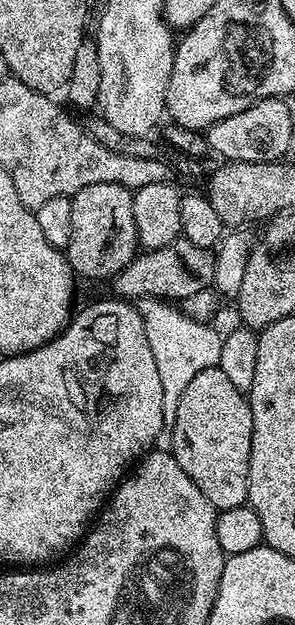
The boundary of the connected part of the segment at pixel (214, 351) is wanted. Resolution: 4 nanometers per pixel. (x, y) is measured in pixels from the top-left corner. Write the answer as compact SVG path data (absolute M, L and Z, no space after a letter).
M144 298L138 304L142 318L146 322L146 338L150 338L150 346L154 350L154 358L158 362L158 370L162 378L162 406L164 407L164 429L160 432L159 447L164 450L172 447L172 427L178 414L178 398L182 398L182 390L190 386L197 374L202 370L219 365L224 336L211 328L211 323L201 322L181 310L175 303L166 300Z

